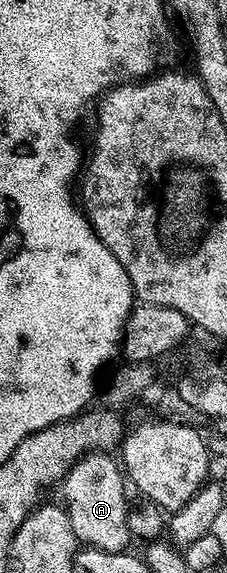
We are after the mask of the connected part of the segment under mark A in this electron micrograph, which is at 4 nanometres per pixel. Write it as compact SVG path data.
M104 450L81 456L64 477L63 488L62 504L68 510L70 526L74 526L74 534L81 545L107 552L123 552L129 547L128 543L133 543L134 537L128 525L129 489L117 457L115 460Z

